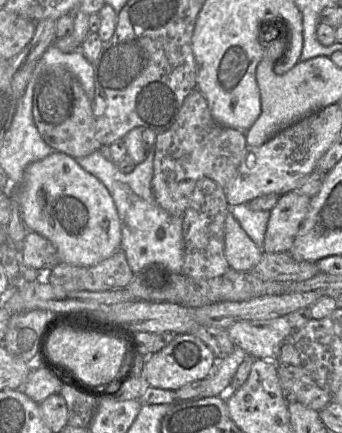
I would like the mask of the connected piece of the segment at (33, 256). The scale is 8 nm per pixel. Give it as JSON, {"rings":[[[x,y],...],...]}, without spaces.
{"rings":[[[28,231],[22,250],[22,263],[34,269],[52,269],[61,260],[55,245],[44,236]]]}

